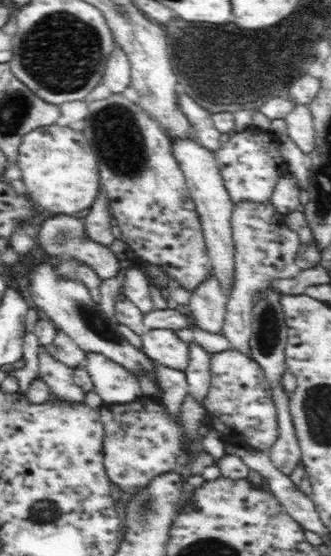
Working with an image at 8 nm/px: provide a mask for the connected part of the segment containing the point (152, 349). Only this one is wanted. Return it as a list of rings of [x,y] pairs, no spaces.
[[[149,329],[141,335],[144,353],[154,361],[184,371],[188,365],[188,343],[171,329]]]

